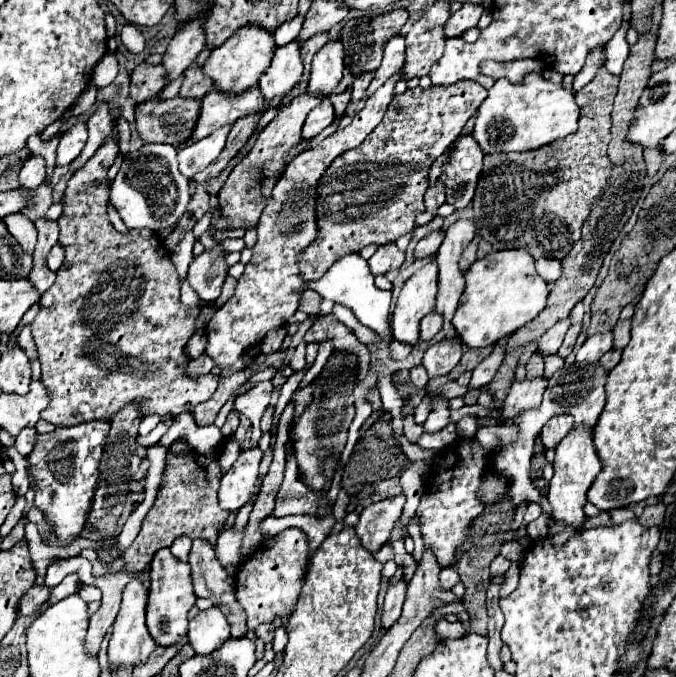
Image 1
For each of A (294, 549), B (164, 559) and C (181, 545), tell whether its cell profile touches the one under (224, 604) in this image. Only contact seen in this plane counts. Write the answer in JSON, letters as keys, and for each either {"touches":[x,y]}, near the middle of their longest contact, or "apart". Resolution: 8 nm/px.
{"A":{"touches":[239,604]},"B":{"touches":[191,580]},"C":{"touches":[190,550]}}

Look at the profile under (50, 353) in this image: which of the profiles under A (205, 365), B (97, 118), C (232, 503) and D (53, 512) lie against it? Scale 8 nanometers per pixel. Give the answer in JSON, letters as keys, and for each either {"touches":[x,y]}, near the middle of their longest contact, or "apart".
{"A":{"touches":[193,376]},"B":{"touches":[96,150]},"C":"apart","D":{"touches":[84,422]}}

